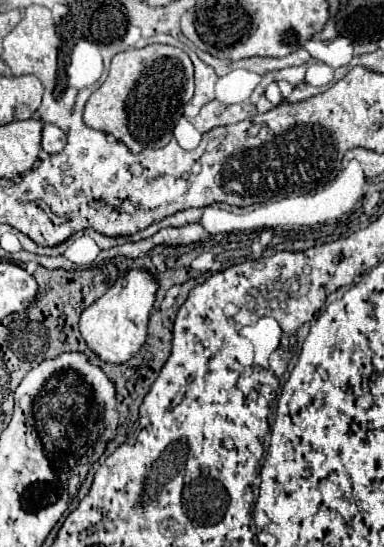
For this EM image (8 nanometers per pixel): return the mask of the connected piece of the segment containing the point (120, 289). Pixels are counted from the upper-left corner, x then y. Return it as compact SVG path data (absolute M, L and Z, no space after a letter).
M131 269L115 281L115 285L93 305L81 313L79 331L87 345L107 363L125 363L131 359L147 337L147 321L159 289L157 277L147 269Z

